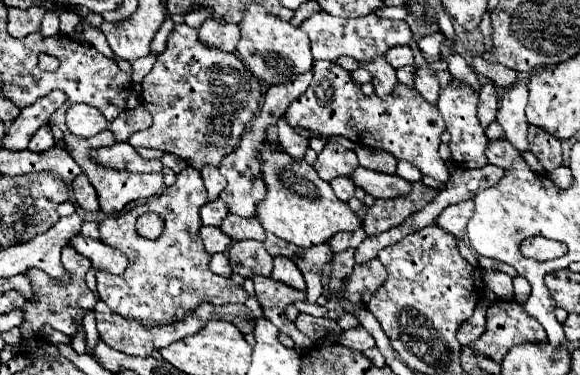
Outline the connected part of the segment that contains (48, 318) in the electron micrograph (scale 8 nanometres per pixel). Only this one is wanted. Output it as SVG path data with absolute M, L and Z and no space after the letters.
M64 249L64 261L66 261L66 273L70 273L70 281L66 285L60 285L58 281L54 281L52 277L44 275L44 271L40 269L28 269L28 277L32 279L32 287L34 287L34 293L36 293L36 301L28 301L24 307L22 307L22 313L24 313L24 319L22 323L18 325L20 329L20 335L22 339L36 339L40 333L40 327L42 325L52 325L56 331L62 331L64 335L76 335L82 325L82 319L84 319L84 313L86 311L94 311L96 307L96 297L92 295L92 291L86 287L86 273L90 269L88 265L88 259L86 257L80 257L74 253L74 249Z

